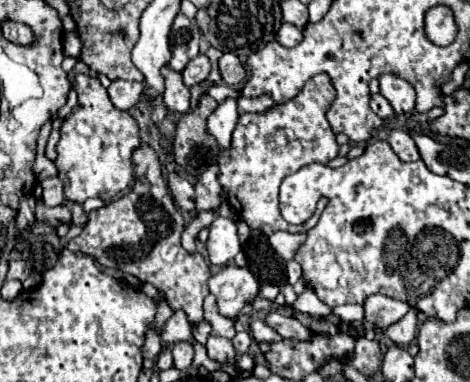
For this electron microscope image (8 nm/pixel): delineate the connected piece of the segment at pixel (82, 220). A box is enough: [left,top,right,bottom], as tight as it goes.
[64,200,88,226]

